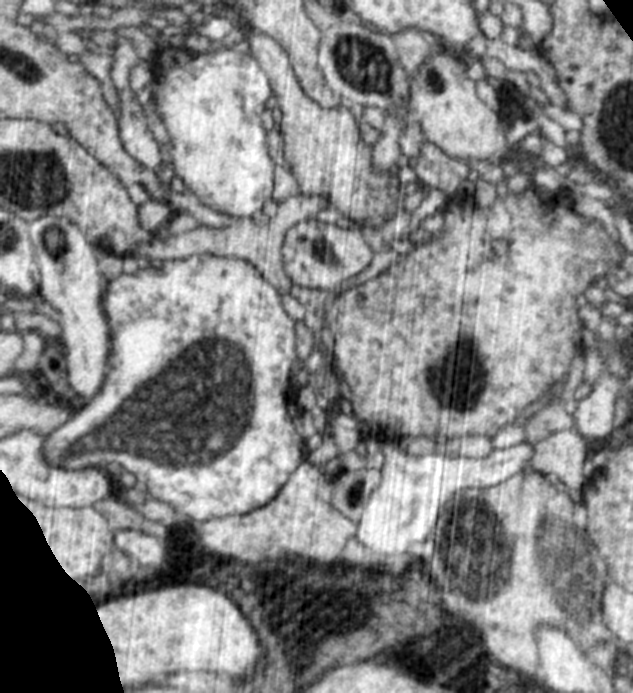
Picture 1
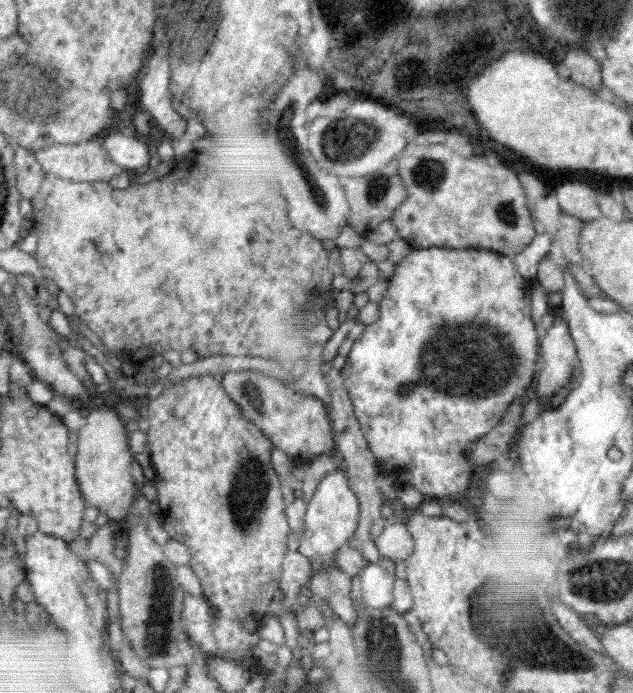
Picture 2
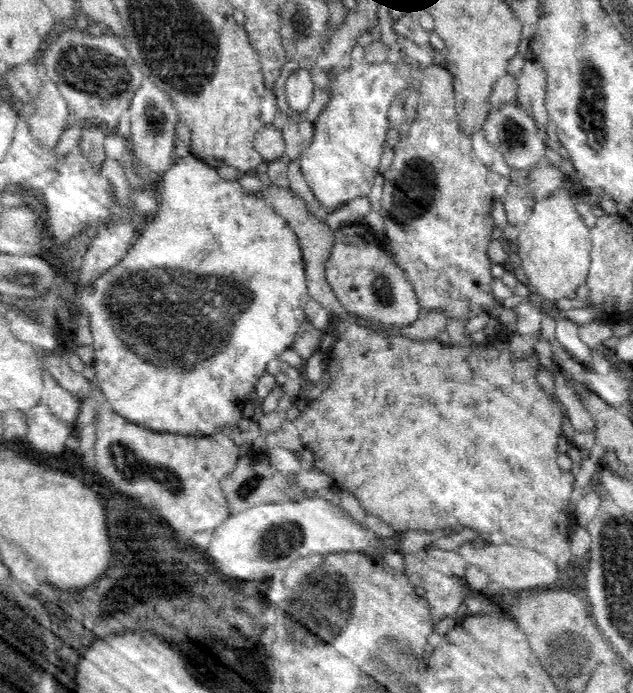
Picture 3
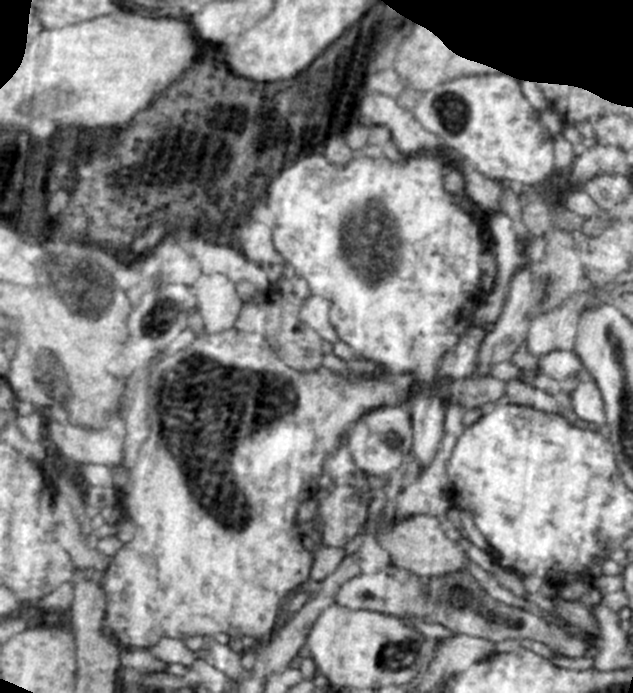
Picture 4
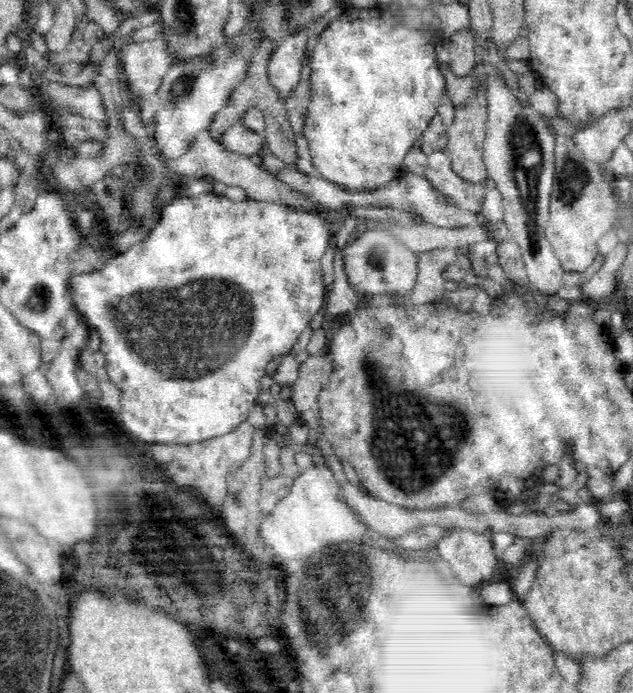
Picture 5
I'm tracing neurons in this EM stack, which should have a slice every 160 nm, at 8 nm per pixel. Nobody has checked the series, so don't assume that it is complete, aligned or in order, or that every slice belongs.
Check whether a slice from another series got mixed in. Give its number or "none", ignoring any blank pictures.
none

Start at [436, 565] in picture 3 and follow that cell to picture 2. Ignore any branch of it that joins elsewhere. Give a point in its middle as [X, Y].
[129, 153]

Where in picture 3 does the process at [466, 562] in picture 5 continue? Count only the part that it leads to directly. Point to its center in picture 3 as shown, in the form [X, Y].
[444, 594]

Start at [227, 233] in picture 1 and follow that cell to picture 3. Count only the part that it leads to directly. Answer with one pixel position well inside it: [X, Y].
[315, 237]

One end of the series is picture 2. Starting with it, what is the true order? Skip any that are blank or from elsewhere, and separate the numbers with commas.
2, 3, 1, 5, 4

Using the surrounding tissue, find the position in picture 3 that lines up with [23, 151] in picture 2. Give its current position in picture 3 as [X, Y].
[573, 589]

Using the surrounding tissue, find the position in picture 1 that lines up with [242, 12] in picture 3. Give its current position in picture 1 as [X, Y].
[61, 118]

